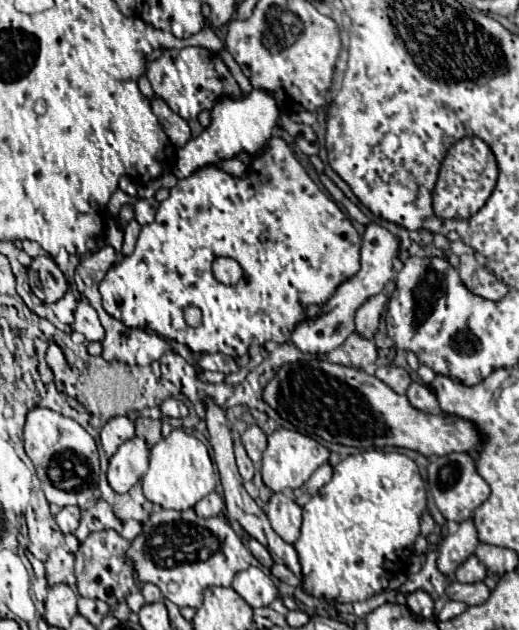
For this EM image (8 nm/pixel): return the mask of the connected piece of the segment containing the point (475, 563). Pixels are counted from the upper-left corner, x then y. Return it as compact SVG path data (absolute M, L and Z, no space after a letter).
M471 555L455 571L455 577L457 577L459 583L477 583L477 581L483 581L485 575L487 575L487 569L485 569L485 565L475 555Z

